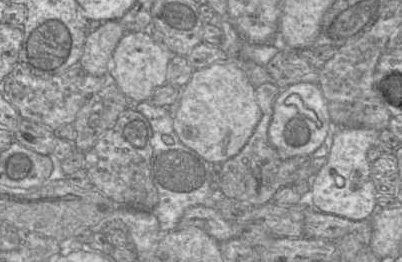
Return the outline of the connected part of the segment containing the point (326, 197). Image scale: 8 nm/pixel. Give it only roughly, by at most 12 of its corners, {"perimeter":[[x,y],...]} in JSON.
{"perimeter":[[333,126],[311,187],[319,212],[379,211],[368,149],[380,132]]}

